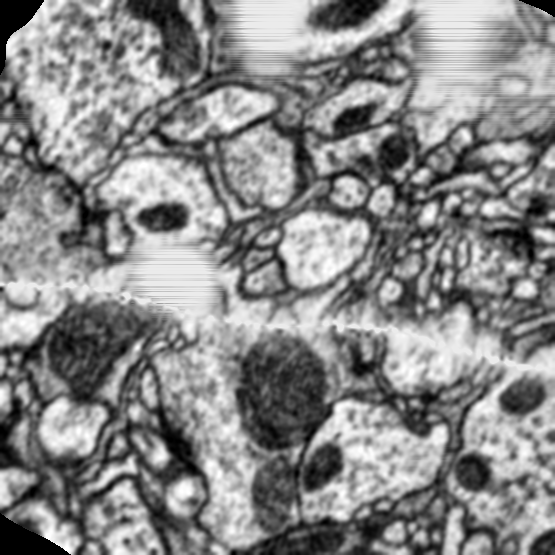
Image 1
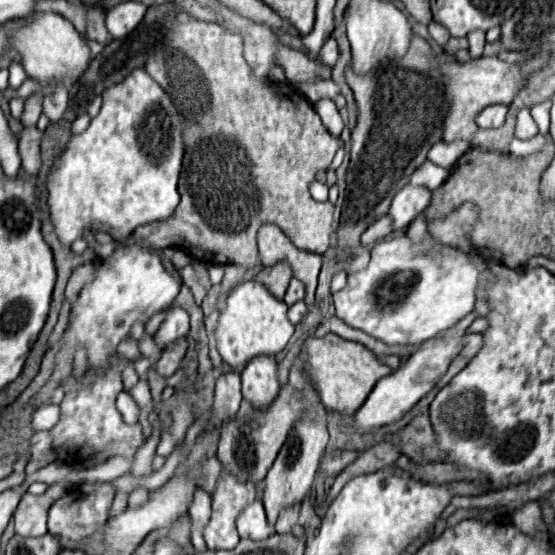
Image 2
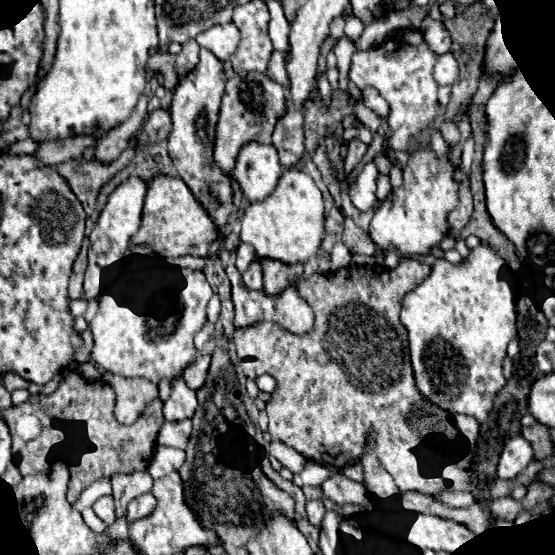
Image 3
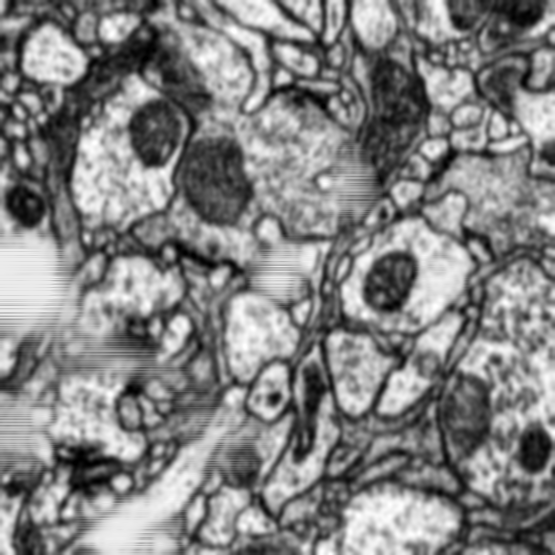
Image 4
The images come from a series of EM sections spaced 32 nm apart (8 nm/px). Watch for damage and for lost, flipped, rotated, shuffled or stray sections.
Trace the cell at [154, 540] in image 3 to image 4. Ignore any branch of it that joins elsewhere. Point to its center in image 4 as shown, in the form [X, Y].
[444, 89]

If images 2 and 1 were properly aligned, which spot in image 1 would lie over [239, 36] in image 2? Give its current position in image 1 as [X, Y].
[201, 519]

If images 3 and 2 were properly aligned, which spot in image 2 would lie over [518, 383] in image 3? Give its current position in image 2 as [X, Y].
[92, 87]

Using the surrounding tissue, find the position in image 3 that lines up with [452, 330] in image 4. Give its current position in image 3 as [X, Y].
[90, 284]

